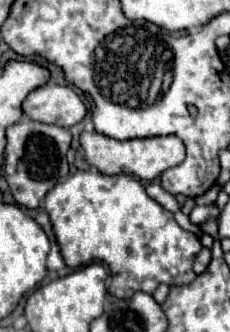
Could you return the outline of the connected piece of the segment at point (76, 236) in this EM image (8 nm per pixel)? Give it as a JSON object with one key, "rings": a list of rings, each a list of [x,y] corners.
{"rings":[[[77,171],[67,181],[59,183],[57,187],[53,187],[53,191],[49,191],[49,195],[45,197],[45,209],[51,217],[65,265],[79,267],[91,261],[103,261],[111,271],[111,295],[119,299],[129,299],[135,291],[153,293],[159,283],[177,287],[195,279],[193,261],[203,245],[195,235],[181,229],[173,213],[155,203],[147,195],[143,183],[131,175],[109,177],[95,171]]]}

